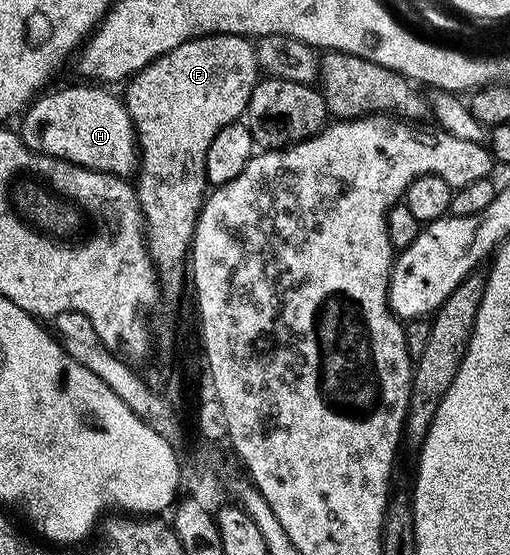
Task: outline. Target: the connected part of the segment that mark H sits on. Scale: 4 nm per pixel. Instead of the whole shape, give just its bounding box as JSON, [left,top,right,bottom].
[20,82,139,177]

